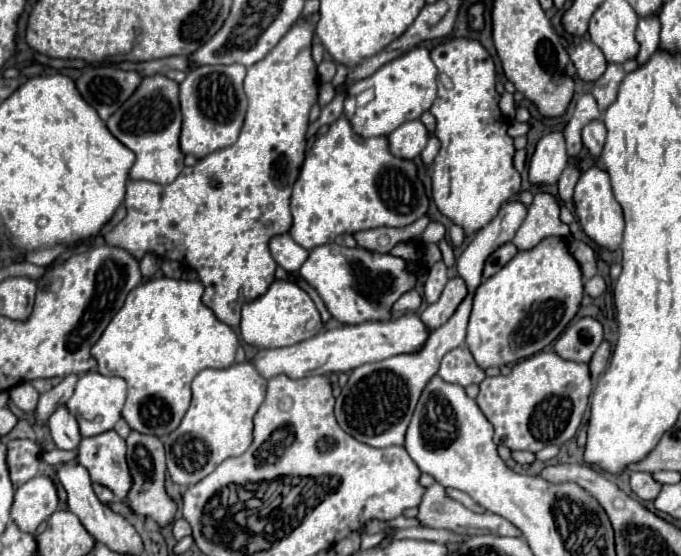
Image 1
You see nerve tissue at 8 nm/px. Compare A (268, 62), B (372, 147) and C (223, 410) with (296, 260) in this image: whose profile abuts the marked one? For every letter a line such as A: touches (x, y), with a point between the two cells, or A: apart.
A: touches (269, 247)
B: touches (297, 242)
C: apart

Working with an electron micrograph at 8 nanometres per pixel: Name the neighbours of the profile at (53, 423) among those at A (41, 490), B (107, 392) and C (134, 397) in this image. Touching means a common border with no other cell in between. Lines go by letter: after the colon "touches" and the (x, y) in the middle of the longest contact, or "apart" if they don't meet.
A: apart
B: touches (75, 419)
C: apart

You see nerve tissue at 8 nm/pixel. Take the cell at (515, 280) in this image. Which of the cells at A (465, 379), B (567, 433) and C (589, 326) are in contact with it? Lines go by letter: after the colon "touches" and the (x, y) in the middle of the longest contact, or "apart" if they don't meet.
A: touches (473, 359)
B: touches (525, 358)
C: touches (562, 330)

